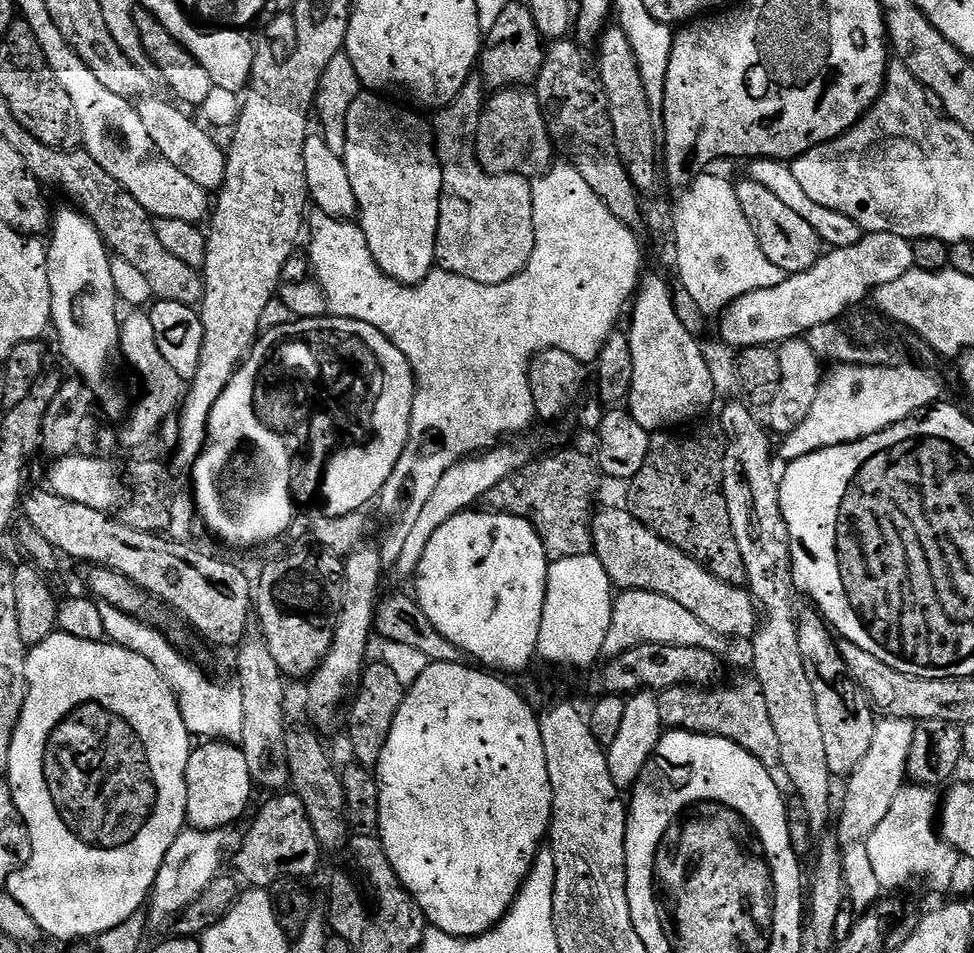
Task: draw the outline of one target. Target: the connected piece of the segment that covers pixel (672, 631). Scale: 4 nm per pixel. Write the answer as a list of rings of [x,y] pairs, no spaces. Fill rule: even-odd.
[[[625,589],[613,599],[610,624],[600,653],[605,659],[612,659],[640,644],[694,646],[715,651],[718,638],[709,628],[698,622],[698,618],[690,610],[673,599],[650,591]]]

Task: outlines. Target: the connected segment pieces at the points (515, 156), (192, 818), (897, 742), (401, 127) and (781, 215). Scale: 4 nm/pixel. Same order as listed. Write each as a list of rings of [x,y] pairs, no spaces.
[[[523,87],[502,88],[487,97],[476,131],[476,160],[486,171],[495,177],[507,172],[540,174],[549,167],[548,155],[553,152],[535,91]]]
[[[219,738],[193,747],[186,766],[186,798],[188,799],[187,823],[204,832],[232,826],[248,808],[252,800],[254,783],[246,766],[246,754],[232,742]]]
[[[889,716],[877,723],[872,741],[862,754],[854,770],[848,773],[844,788],[844,801],[839,801],[840,825],[834,829],[841,845],[867,841],[869,834],[882,822],[886,810],[894,802],[900,789],[906,784],[906,765],[910,752],[910,742],[914,736],[916,724],[911,720],[900,720],[897,716]]]
[[[361,91],[350,106],[350,114],[346,114],[346,146],[342,153],[346,174],[350,178],[350,190],[354,190],[358,223],[377,268],[400,284],[411,285],[424,280],[436,264],[442,190],[440,163],[436,157],[432,129],[427,119],[424,121],[415,114],[420,115],[411,107],[401,106],[383,95]]]
[[[741,178],[740,181],[735,181],[734,187],[738,206],[742,208],[742,214],[746,216],[746,222],[754,232],[754,238],[762,254],[766,254],[766,258],[770,258],[770,262],[774,262],[778,270],[789,276],[810,270],[810,266],[814,266],[822,255],[822,242],[814,226],[810,226],[806,218],[798,218],[798,214],[794,214],[790,206],[786,206],[774,194],[770,194],[766,186],[758,186],[753,180]]]

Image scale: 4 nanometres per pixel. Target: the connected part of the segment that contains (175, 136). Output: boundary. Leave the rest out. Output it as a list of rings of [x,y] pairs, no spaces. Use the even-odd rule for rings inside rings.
[[[149,94],[136,104],[142,123],[146,125],[146,134],[152,139],[153,149],[163,159],[178,166],[178,170],[182,170],[182,174],[186,174],[186,178],[198,182],[200,188],[219,189],[224,182],[225,149],[221,145],[219,148],[212,141],[213,133],[207,127],[201,126],[199,123],[196,125],[184,113],[187,111],[183,107],[177,106],[171,99],[168,100],[159,100],[156,94]]]

